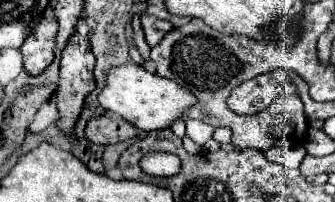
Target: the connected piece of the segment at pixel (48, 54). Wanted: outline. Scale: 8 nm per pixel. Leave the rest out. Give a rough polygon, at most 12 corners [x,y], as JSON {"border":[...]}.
{"border":[[42,19],[20,47],[28,75],[54,59],[56,21]]}

